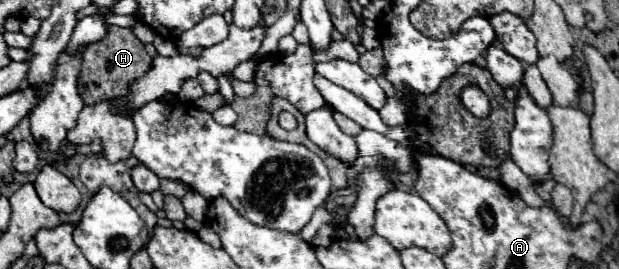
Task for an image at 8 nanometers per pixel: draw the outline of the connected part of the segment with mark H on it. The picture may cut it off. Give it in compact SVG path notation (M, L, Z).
M110 26L106 28L106 36L98 42L92 42L82 56L82 66L80 66L80 76L78 76L78 92L84 100L86 106L100 104L104 100L110 100L118 94L126 92L126 86L130 80L136 76L142 76L148 70L148 64L152 58L146 54L144 44L136 40L130 28L120 28L120 26Z

